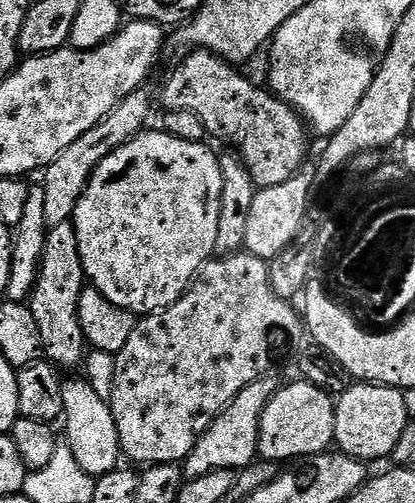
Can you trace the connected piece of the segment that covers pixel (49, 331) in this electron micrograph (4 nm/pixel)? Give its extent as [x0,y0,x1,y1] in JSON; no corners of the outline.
[29,221,85,372]

